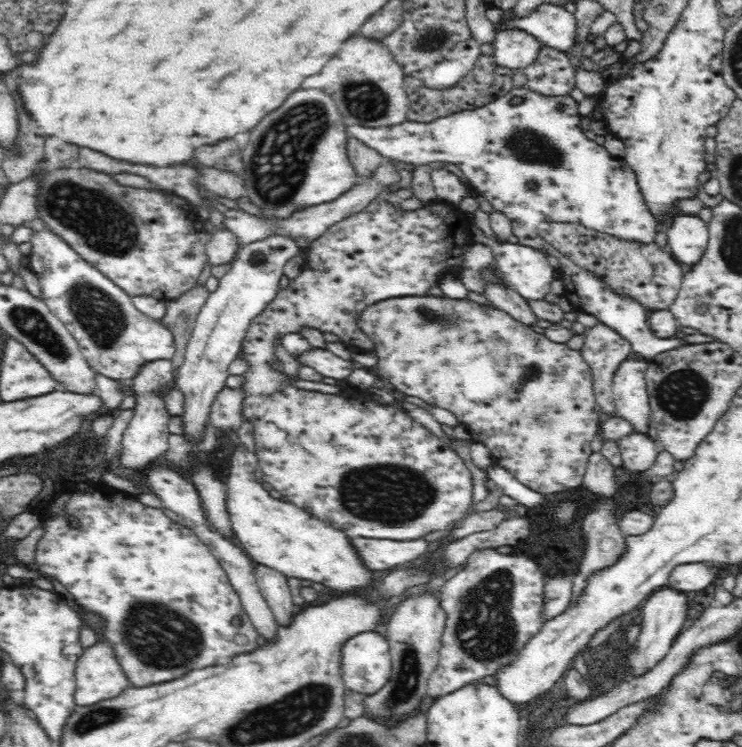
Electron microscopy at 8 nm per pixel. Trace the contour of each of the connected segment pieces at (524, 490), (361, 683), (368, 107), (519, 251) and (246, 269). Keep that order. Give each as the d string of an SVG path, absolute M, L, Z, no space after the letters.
M490 466L486 468L487 476L494 480L501 488L503 494L515 500L518 504L524 504L526 507L540 504L544 500L544 494L538 494L533 489L524 486L519 480L516 480L506 469L499 466Z
M378 630L345 640L341 658L344 684L354 692L371 695L390 680L389 644Z
M360 32L346 42L342 56L334 56L328 66L304 82L304 88L322 88L338 104L345 123L350 127L380 128L394 126L407 120L409 95L404 89L407 76L382 40L361 36Z
M520 243L490 247L507 286L526 301L543 300L550 292L552 282L556 280L556 270L540 249Z
M270 236L244 244L232 262L230 272L219 280L220 288L210 292L200 314L197 314L196 326L189 338L184 361L177 368L178 380L175 380L176 388L184 395L181 436L190 444L200 444L204 440L206 426L211 424L210 408L218 394L227 387L226 381L231 375L228 368L240 356L244 332L248 330L249 323L276 298L284 276L282 269L289 259L299 255L299 251L295 241L283 236Z

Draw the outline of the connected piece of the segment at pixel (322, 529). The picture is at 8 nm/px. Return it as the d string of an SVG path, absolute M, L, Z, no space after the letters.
M238 444L230 464L225 508L236 538L255 564L278 570L288 578L300 577L322 582L336 590L354 590L370 584L374 572L363 565L344 531L328 526L326 522L283 498L272 498L270 491L262 486L262 480L258 480L254 473L259 466L255 451Z

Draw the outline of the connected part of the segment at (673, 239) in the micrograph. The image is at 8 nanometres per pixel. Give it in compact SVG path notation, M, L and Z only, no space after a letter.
M680 215L668 229L668 244L676 260L698 265L709 241L708 223L699 215Z

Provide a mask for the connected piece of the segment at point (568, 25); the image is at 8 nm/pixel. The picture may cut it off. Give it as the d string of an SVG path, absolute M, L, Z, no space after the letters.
M545 2L539 4L534 12L520 22L510 22L508 28L522 28L532 34L543 46L568 53L574 47L577 32L577 20L574 13L564 5Z

